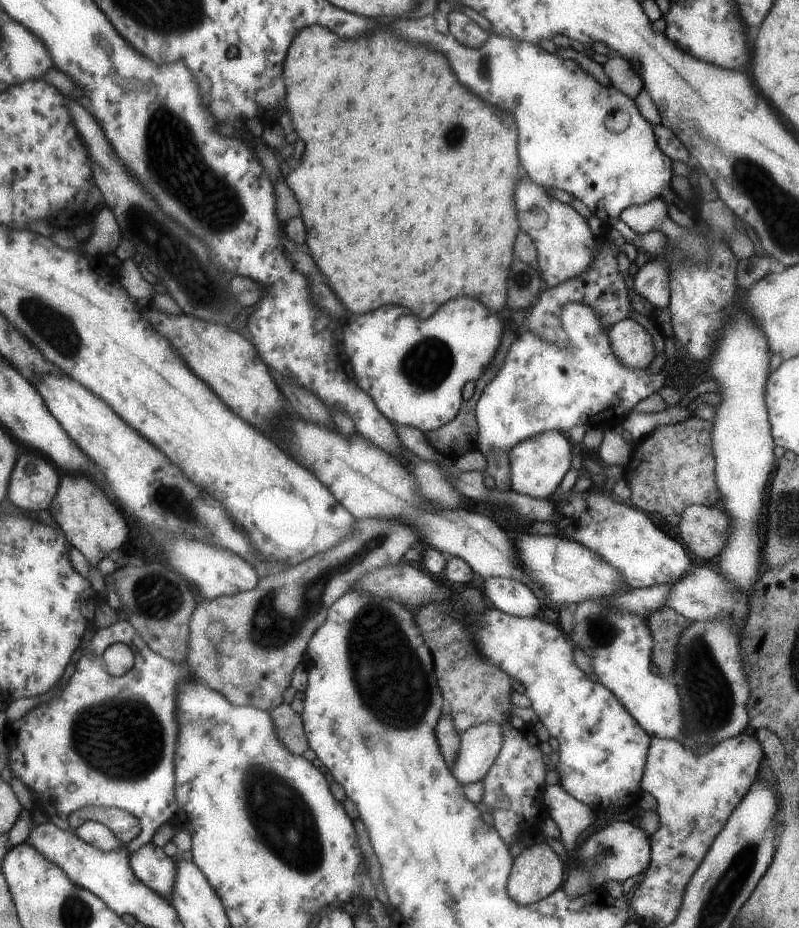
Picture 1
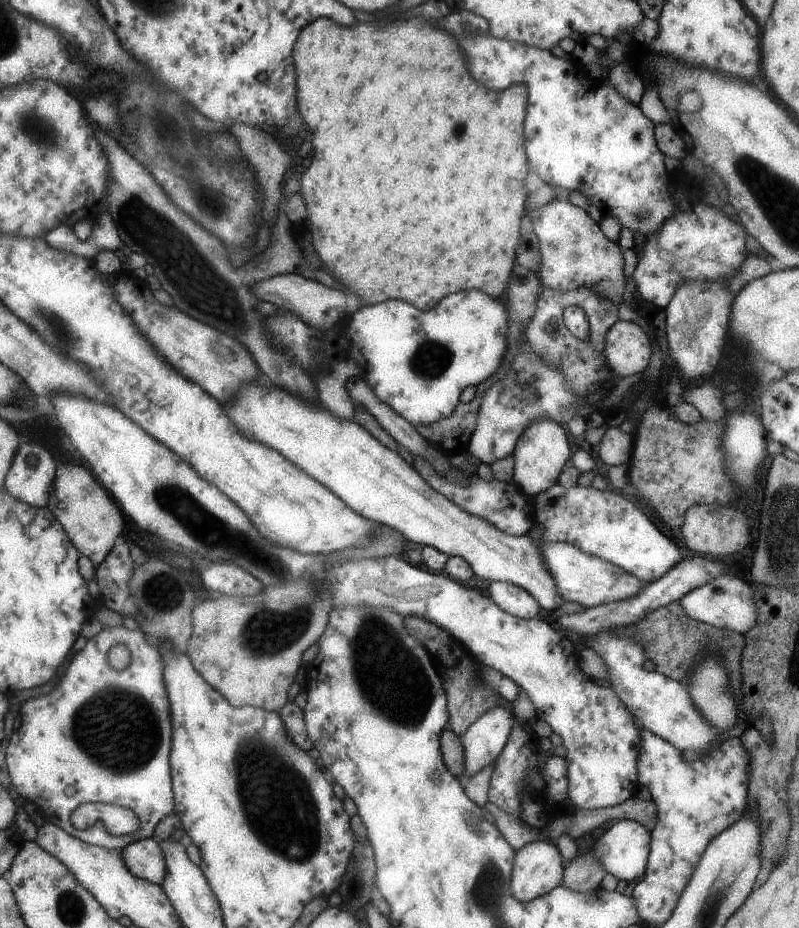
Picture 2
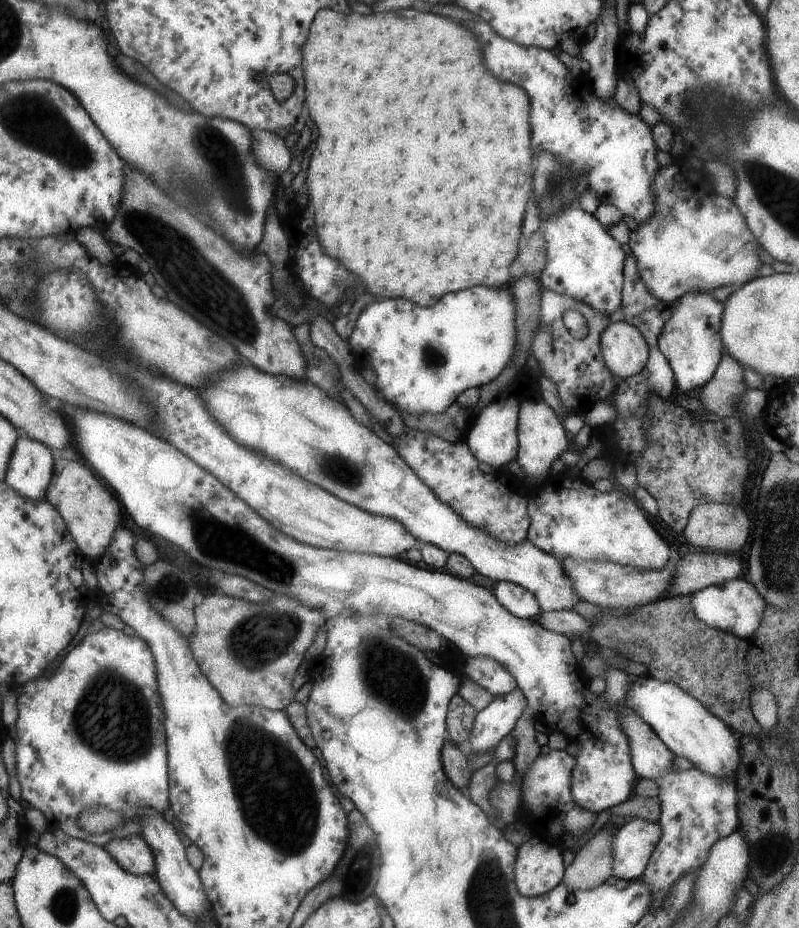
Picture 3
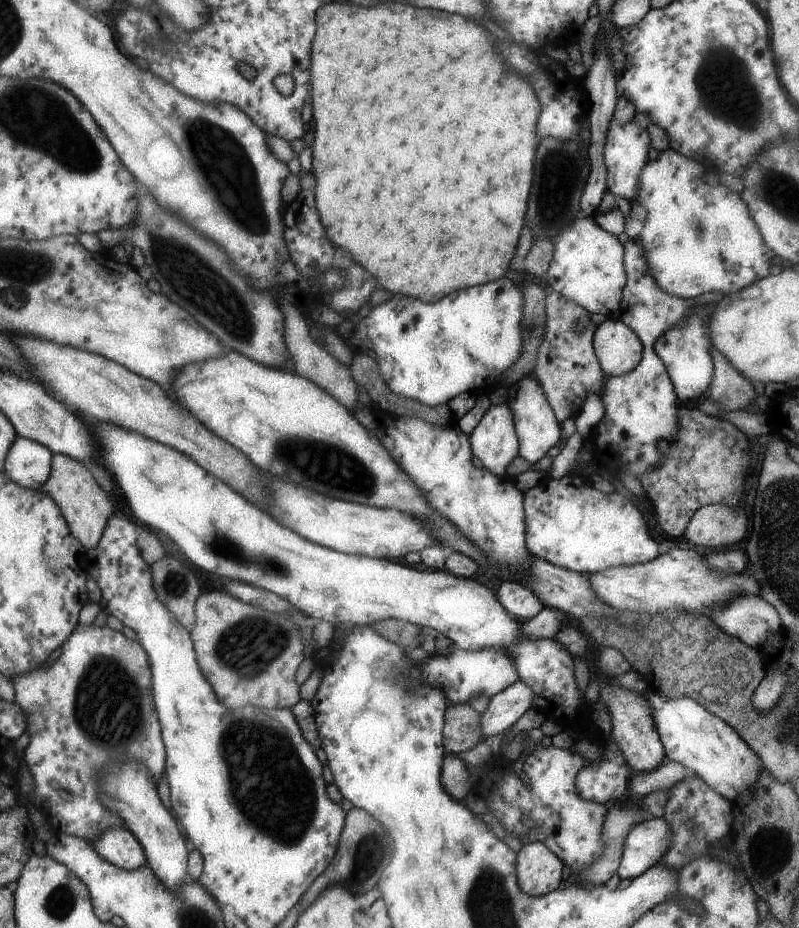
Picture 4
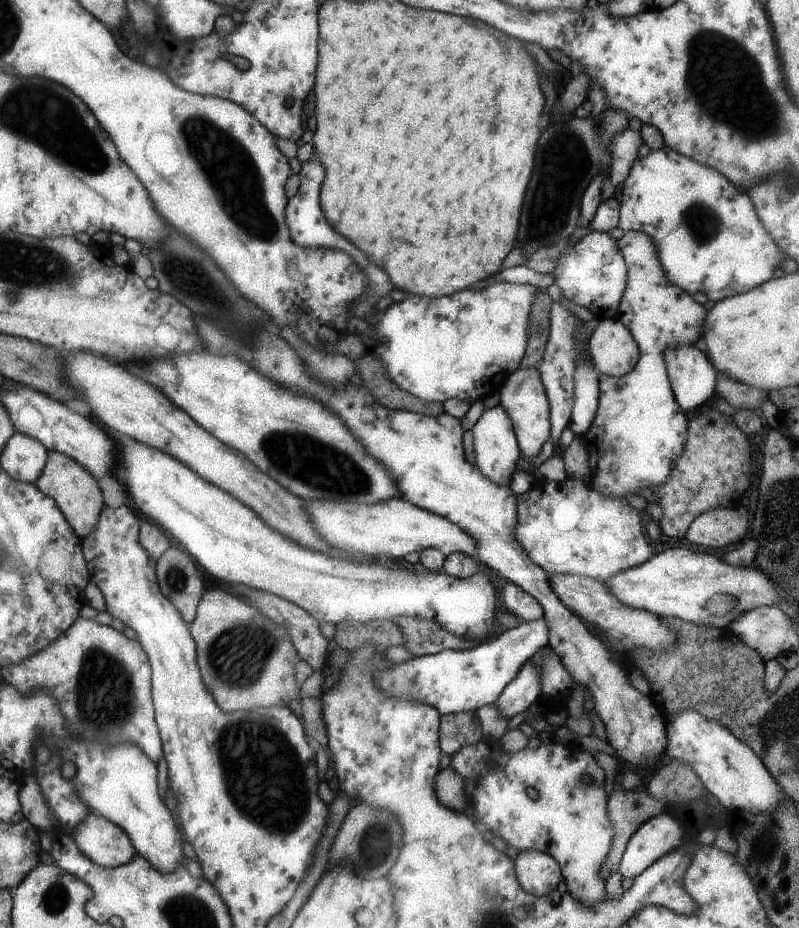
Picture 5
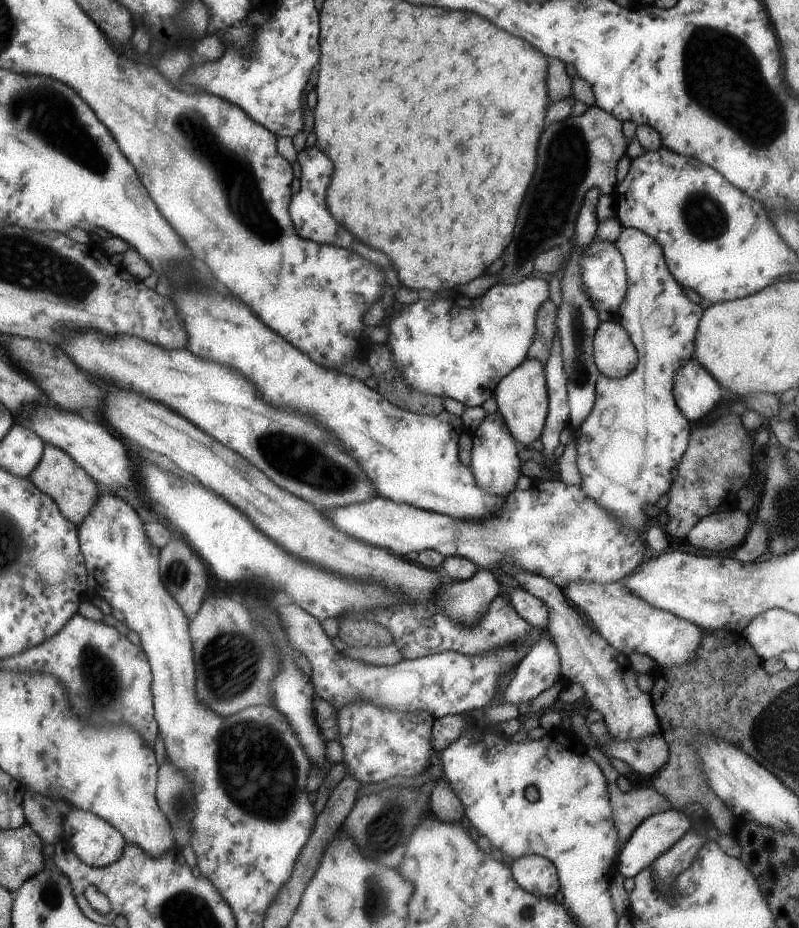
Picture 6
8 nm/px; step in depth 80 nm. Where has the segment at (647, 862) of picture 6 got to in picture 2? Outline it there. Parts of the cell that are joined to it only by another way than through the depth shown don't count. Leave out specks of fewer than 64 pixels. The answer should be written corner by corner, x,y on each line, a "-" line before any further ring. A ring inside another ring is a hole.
621,819
605,830
599,840
590,848
606,872
617,880
625,880
628,884
638,880
644,874
648,852
650,849
650,830
631,819

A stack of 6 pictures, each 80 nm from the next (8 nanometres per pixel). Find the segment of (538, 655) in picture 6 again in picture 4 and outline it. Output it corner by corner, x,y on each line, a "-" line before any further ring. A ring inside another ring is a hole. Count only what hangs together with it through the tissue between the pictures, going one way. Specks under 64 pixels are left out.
514,680
507,688
492,696
487,710
480,714
478,725
480,740
497,735
507,727
522,723
522,718
532,706
533,693
524,680

